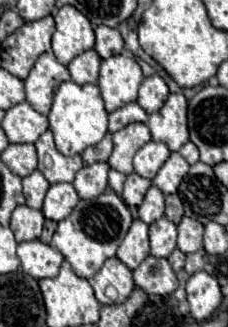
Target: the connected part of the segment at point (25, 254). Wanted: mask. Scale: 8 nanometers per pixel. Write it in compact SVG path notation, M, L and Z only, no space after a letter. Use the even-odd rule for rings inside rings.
M25 241L19 243L17 255L21 259L21 267L25 273L29 273L33 279L45 279L45 277L57 277L59 267L63 263L63 255L53 249L47 243Z

